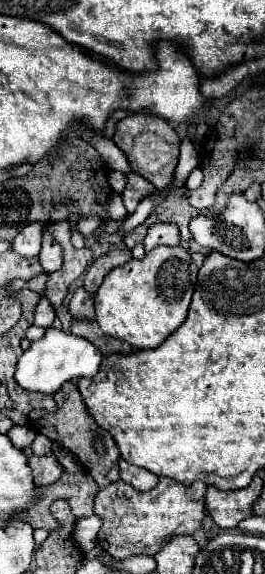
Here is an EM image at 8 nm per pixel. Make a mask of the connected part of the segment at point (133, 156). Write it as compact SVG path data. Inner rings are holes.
M127 115L125 119L117 123L113 141L127 155L133 171L145 177L147 181L151 181L157 191L161 191L163 187L171 183L175 167L177 167L181 139L169 123L165 123L163 119L151 119L143 115Z

